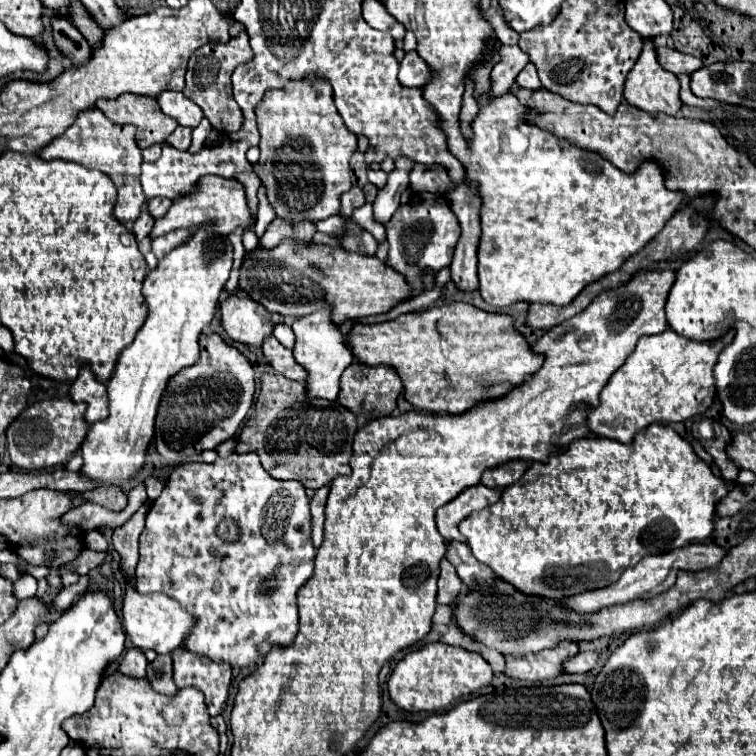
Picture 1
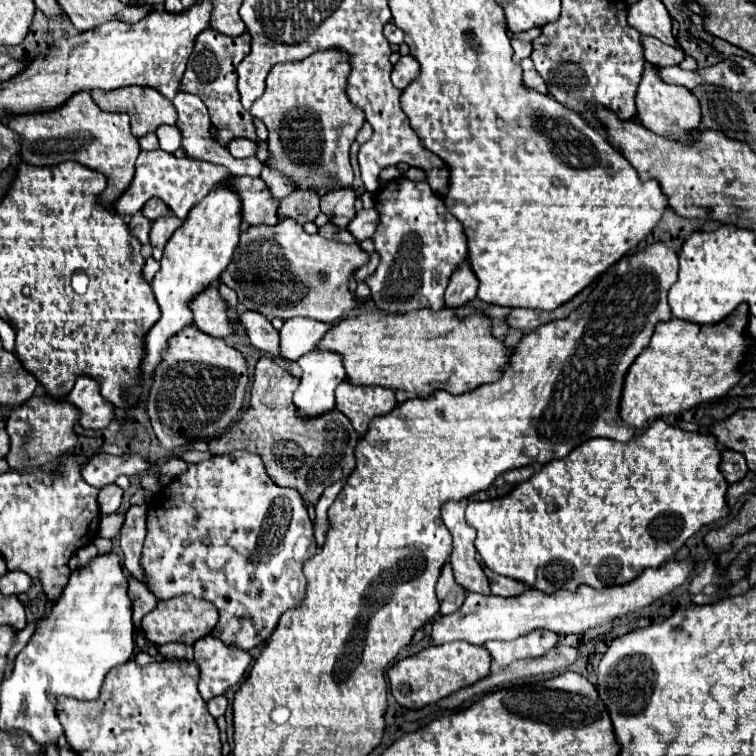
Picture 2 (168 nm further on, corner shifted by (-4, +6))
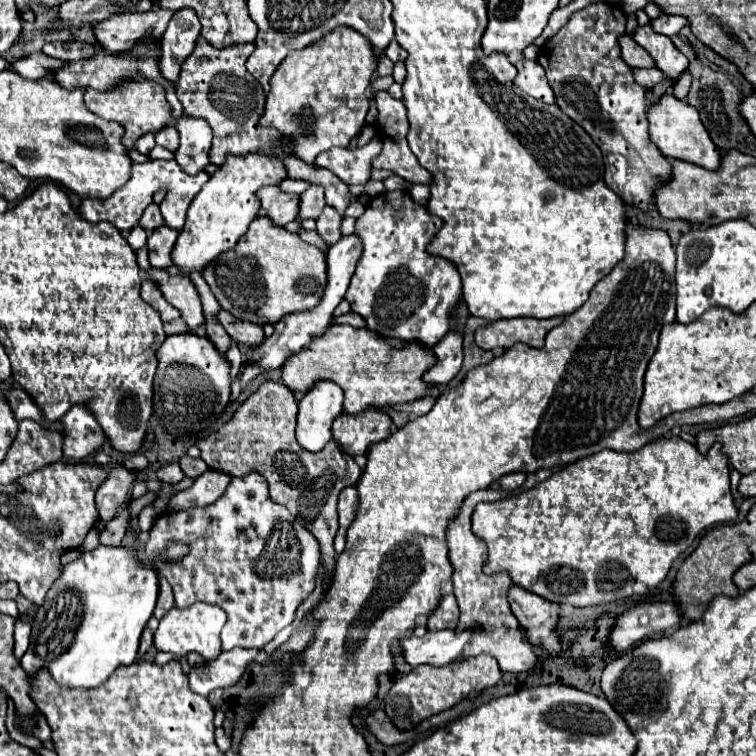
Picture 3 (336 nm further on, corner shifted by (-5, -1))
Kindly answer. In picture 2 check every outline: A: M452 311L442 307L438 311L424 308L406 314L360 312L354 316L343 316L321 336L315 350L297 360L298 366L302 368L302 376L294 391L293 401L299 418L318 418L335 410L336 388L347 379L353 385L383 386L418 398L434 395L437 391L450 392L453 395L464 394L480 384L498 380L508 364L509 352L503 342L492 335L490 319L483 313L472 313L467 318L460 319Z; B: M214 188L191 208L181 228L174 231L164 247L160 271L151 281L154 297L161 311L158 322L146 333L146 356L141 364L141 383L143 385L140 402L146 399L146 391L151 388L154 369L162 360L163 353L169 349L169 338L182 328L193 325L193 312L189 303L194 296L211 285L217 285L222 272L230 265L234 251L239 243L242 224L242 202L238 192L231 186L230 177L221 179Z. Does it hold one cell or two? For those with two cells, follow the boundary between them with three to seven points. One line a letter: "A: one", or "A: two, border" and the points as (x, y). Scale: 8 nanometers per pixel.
A: two, border (315, 349), (337, 353), (341, 358), (346, 379)
B: one

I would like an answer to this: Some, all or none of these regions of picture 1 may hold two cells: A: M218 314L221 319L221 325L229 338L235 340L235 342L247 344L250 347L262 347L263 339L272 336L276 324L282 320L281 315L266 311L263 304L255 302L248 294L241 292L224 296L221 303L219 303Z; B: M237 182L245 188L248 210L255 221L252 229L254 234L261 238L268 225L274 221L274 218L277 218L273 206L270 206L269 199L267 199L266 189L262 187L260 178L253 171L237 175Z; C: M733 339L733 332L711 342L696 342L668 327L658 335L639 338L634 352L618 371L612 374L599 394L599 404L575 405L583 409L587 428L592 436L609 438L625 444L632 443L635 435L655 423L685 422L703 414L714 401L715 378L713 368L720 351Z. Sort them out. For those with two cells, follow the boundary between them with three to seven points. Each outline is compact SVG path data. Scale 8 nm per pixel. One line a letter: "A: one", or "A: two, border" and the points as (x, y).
A: one
B: two, border (261, 187), (257, 190), (257, 214), (254, 220)
C: one

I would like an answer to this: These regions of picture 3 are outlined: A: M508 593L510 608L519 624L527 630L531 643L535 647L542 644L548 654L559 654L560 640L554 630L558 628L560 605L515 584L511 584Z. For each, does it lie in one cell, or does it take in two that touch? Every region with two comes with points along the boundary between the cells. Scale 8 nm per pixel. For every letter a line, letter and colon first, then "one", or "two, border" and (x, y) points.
A: one

